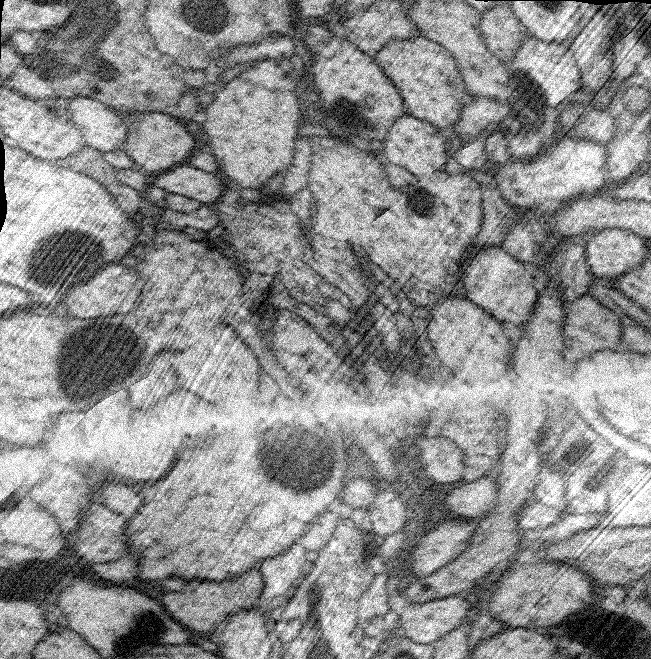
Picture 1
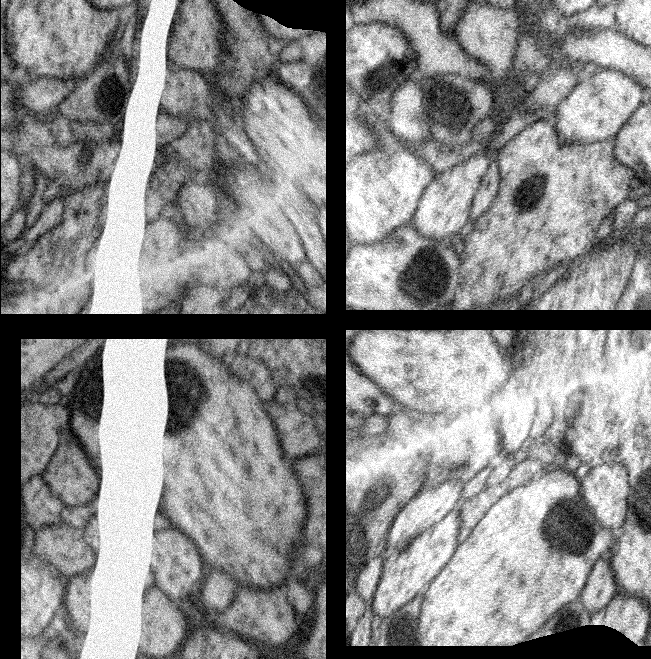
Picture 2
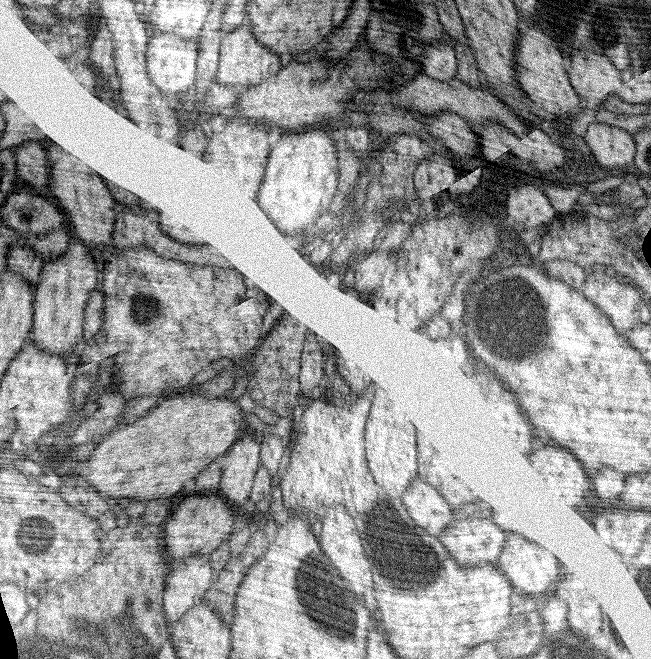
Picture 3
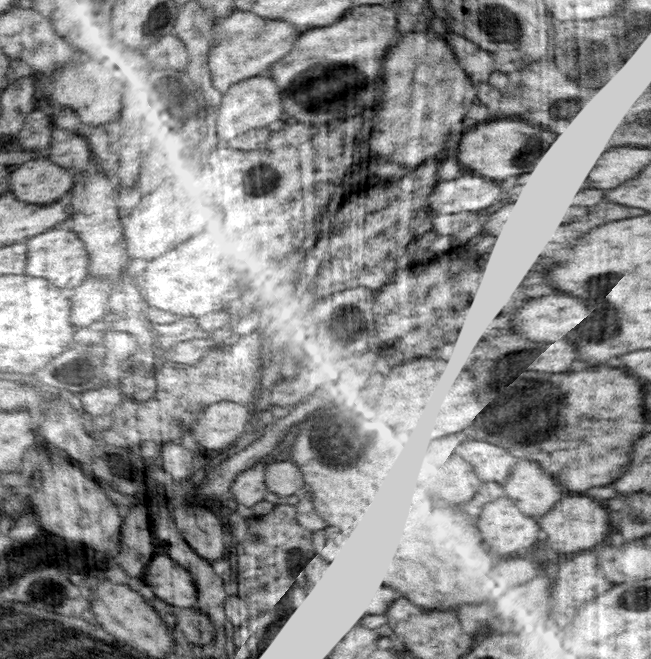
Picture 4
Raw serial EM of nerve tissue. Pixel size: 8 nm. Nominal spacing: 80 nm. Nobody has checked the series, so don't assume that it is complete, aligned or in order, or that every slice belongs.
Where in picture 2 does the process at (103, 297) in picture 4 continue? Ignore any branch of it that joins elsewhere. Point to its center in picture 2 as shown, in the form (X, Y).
(44, 94)

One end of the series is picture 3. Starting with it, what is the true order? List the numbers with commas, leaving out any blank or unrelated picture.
3, 1, 2, 4

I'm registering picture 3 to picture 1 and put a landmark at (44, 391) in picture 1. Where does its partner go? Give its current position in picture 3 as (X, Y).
(448, 591)

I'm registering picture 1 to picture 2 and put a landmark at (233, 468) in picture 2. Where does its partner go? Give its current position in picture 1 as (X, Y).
(247, 513)

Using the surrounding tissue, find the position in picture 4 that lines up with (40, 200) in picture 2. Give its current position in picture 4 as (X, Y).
(183, 337)

